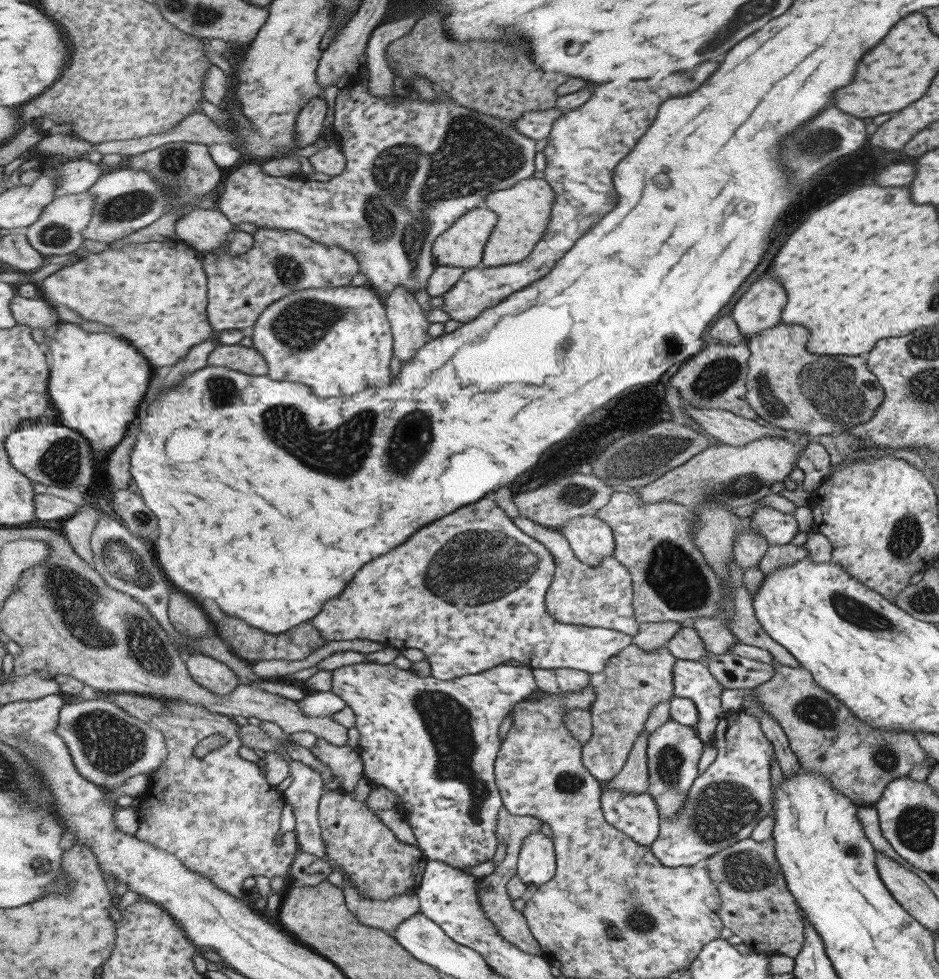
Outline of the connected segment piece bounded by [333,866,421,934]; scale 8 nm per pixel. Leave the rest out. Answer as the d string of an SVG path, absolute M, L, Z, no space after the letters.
M333 868L344 877L343 889L349 909L367 926L375 926L393 934L408 918L421 911L420 898L416 894L400 894L391 900L369 898L358 891L342 868Z

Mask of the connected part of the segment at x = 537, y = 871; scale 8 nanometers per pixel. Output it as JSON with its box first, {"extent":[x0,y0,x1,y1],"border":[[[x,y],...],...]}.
{"extent":[518,832,556,886],"border":[[[532,832],[522,846],[518,875],[528,885],[541,886],[556,874],[554,843],[540,832]]]}

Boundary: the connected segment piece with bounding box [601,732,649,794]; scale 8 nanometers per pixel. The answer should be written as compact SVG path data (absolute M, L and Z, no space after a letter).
M640 732L632 744L629 756L621 767L621 771L609 781L602 782L602 788L622 790L628 794L646 792L649 774L646 767L647 734Z

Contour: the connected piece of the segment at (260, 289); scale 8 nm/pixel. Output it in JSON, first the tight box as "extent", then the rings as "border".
{"extent":[202,228,360,332],"border":[[[282,228],[258,229],[253,248],[241,256],[231,256],[224,249],[203,252],[202,257],[210,276],[208,314],[217,332],[249,332],[274,302],[297,291],[347,286],[360,272],[359,261],[346,248],[327,246],[296,230]]]}

